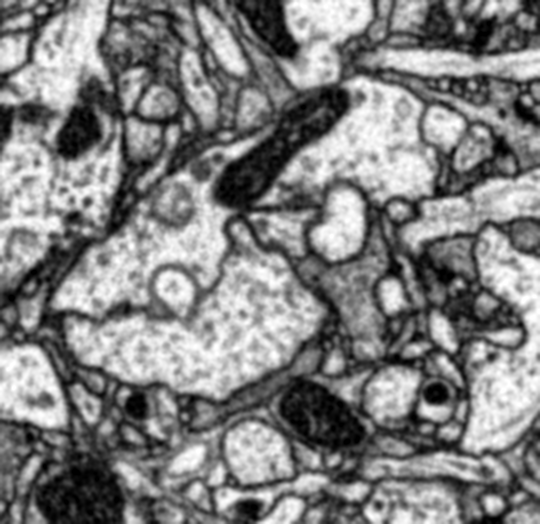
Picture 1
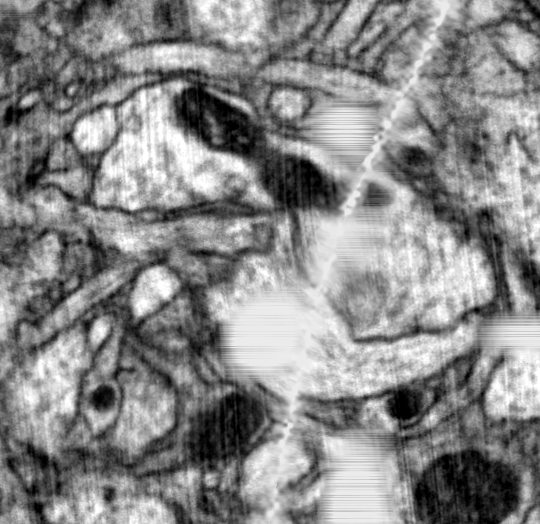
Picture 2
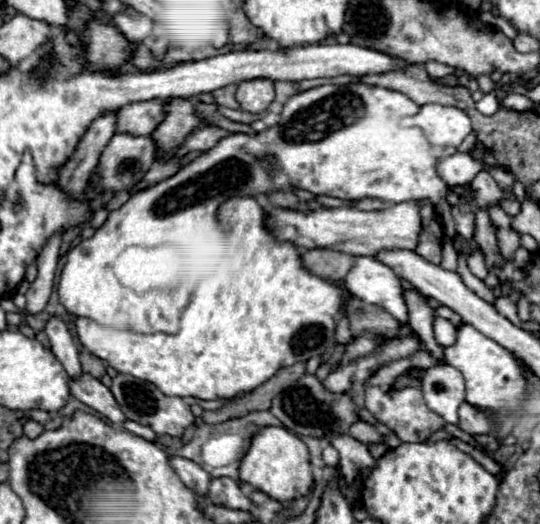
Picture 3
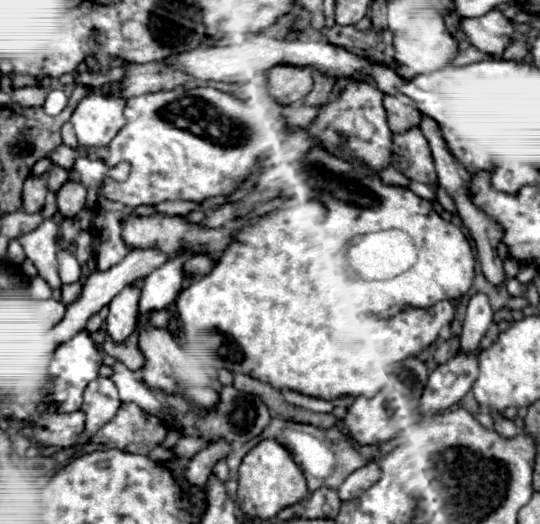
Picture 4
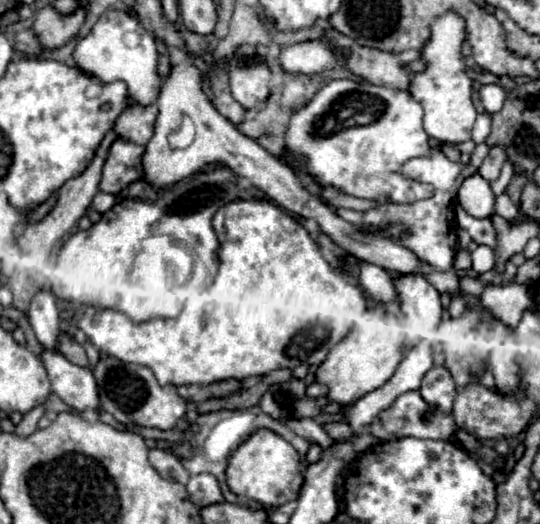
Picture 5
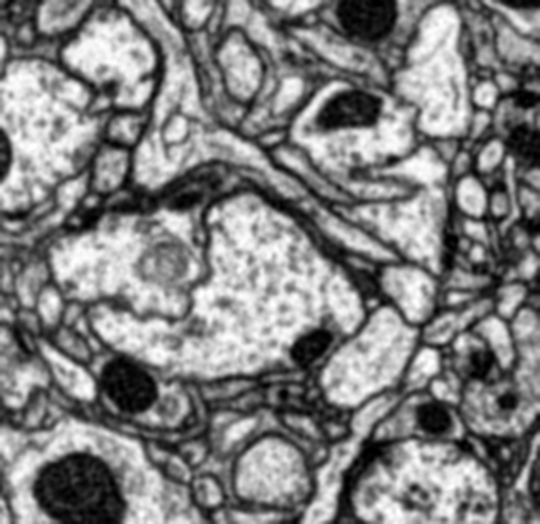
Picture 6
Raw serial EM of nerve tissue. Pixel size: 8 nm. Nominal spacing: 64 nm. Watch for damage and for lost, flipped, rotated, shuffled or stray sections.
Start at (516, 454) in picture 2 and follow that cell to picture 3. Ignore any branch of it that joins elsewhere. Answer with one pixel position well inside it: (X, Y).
(32, 429)

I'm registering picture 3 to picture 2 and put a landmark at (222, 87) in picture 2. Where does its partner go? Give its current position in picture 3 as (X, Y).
(315, 86)

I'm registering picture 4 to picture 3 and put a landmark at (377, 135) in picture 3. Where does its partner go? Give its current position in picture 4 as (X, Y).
(157, 137)

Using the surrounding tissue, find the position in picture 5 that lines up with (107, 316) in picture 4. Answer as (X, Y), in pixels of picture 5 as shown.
(439, 309)

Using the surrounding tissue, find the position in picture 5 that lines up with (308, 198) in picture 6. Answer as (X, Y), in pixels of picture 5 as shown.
(314, 199)

